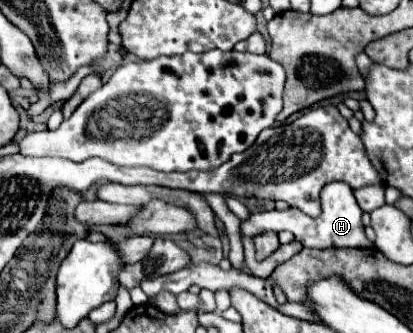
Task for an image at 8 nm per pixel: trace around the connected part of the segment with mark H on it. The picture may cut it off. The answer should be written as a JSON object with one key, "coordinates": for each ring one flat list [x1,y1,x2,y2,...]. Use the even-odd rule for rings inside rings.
{"coordinates":[[334,181,328,183,322,193,322,215,312,219,308,215,304,215,300,209,290,207,286,211,264,211,264,213,252,213,246,221,242,221,240,225,240,235,242,237,254,237,260,231,290,231,298,243,302,243,302,247,310,247,310,249,328,249,328,247,372,247,374,243,368,241,366,233,364,233,364,225,362,225,362,209,358,207,354,193,348,185]]}

